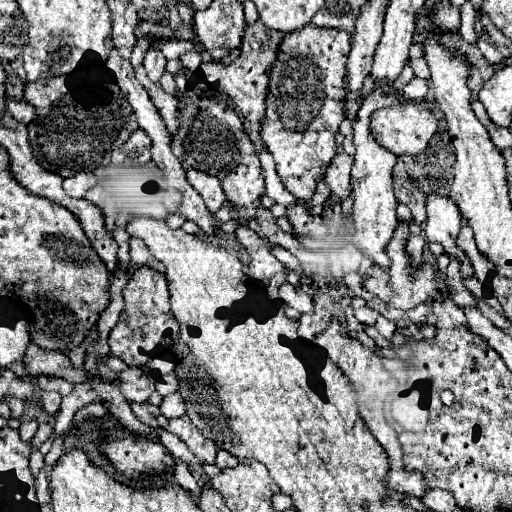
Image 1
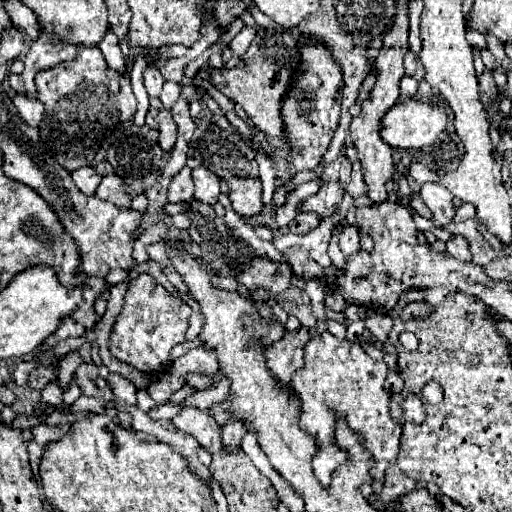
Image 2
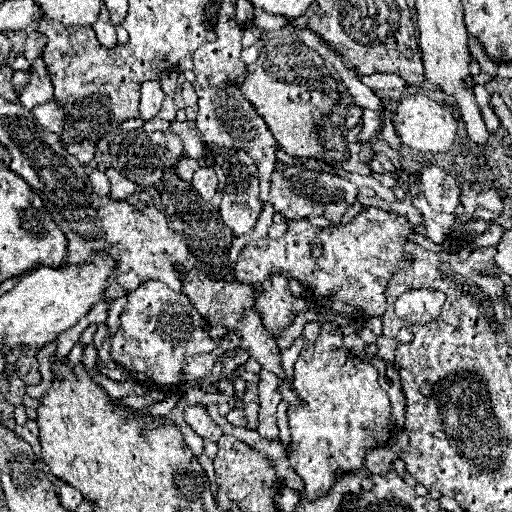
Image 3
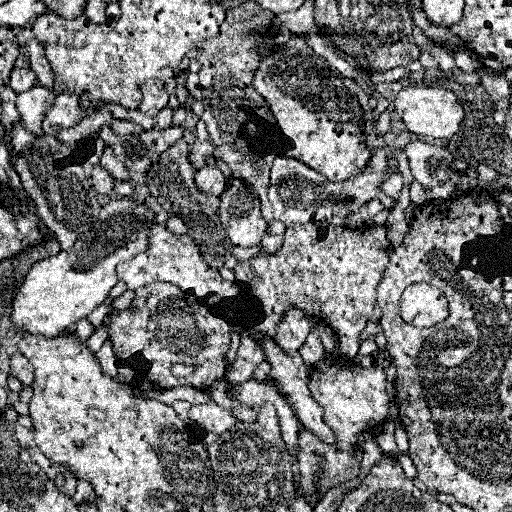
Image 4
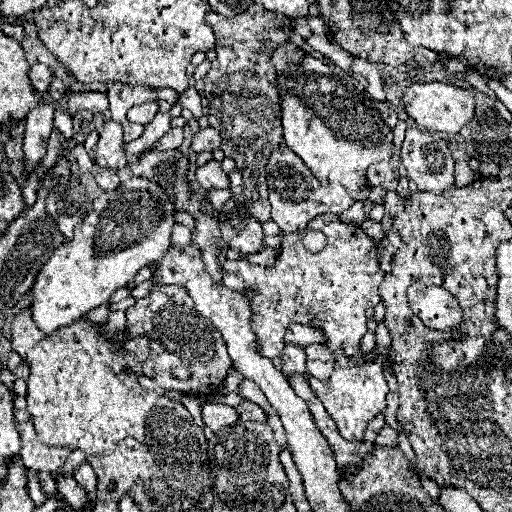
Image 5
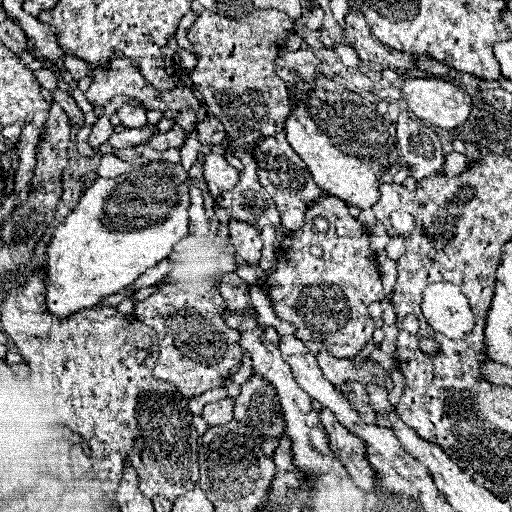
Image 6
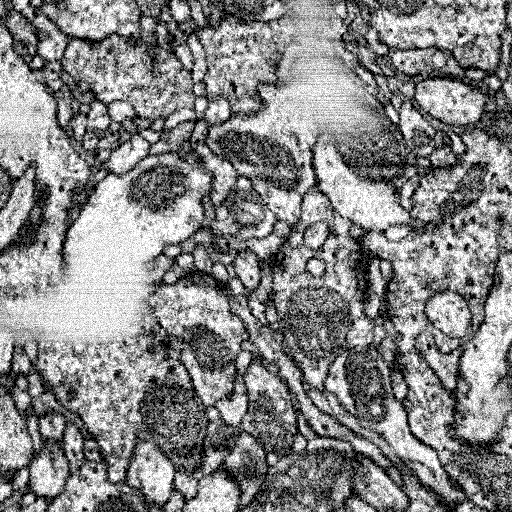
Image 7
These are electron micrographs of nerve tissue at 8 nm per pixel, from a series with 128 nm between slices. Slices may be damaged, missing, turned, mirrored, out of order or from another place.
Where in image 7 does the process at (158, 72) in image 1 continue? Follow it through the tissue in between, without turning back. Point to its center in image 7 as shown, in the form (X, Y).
(120, 111)

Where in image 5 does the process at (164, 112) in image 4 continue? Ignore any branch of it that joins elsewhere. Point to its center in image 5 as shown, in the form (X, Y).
(154, 132)

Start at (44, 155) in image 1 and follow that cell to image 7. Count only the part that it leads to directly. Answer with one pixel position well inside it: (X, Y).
(99, 5)

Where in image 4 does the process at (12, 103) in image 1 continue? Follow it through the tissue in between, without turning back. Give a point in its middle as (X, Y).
(66, 114)

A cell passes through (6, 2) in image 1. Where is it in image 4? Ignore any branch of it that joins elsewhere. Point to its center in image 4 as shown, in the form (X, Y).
(35, 52)

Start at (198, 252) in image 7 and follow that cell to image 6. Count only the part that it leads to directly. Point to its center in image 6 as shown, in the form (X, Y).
(199, 223)

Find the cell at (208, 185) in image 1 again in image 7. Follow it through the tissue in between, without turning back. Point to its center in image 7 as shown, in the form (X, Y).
(225, 176)

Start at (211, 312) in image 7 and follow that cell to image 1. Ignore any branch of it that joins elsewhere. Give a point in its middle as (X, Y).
(144, 332)

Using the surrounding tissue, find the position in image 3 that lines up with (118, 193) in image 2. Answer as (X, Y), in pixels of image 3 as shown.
(121, 196)

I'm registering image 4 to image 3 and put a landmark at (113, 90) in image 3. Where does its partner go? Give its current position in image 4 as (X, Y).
(111, 87)

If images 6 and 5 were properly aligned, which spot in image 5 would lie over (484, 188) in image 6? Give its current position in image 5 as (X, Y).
(483, 194)

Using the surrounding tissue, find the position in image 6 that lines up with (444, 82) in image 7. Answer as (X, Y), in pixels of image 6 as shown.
(435, 79)

